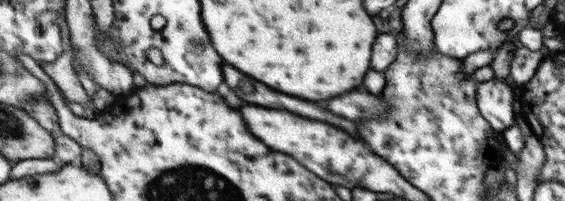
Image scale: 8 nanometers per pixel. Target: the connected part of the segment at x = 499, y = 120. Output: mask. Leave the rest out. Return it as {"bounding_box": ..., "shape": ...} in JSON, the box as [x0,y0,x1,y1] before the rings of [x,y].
{"bounding_box":[477,77,515,133],"shape":[[[494,77],[478,86],[477,107],[496,133],[502,133],[515,124],[512,95],[507,79]]]}

